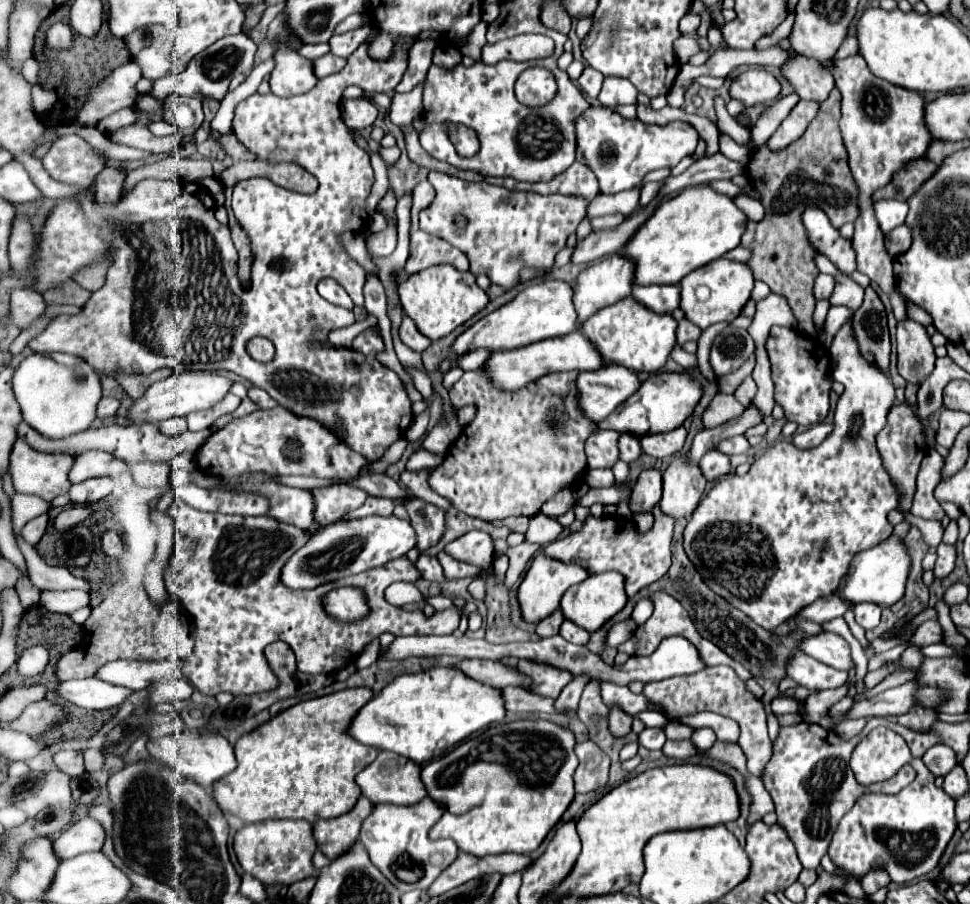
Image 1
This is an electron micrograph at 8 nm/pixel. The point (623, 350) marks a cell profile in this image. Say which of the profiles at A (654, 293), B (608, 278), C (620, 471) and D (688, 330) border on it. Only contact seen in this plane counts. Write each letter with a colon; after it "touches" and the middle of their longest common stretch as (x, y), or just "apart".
A: touches (648, 309)
B: touches (603, 307)
C: apart
D: touches (675, 333)

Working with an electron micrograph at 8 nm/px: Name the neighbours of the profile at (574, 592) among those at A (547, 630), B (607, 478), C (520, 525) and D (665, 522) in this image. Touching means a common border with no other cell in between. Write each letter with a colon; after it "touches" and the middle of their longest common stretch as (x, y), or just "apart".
A: touches (562, 613)
B: apart
C: apart
D: touches (617, 572)

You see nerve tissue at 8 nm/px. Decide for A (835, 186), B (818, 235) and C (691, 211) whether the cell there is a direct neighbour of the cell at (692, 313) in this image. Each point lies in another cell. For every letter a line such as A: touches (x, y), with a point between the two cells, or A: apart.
A: touches (750, 269)
B: apart
C: touches (698, 268)

